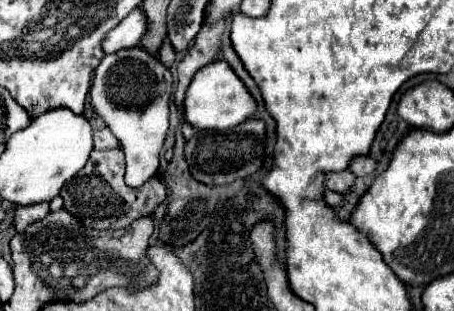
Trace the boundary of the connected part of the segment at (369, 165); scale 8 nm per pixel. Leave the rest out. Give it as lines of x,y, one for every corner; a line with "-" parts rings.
354,157
350,167
348,167
356,177
364,177
370,175
376,169
376,161
372,157

